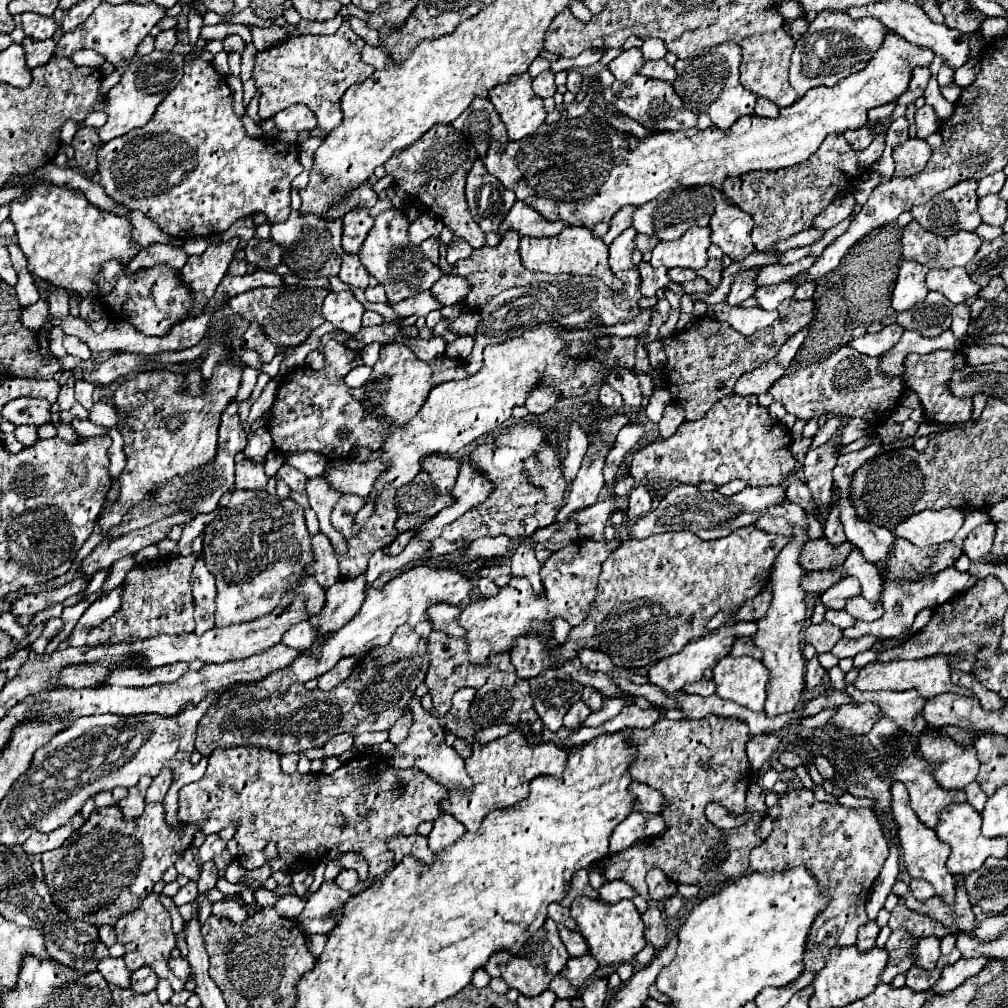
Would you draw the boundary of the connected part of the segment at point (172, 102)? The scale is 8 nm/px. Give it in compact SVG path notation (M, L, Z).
M201 58L187 60L181 82L167 94L163 104L159 104L153 118L143 128L135 128L103 144L97 152L97 162L97 172L101 174L99 184L109 198L129 210L141 210L165 234L179 240L221 234L235 220L257 212L263 212L273 224L287 220L291 212L291 182L303 172L295 144L249 138L245 134L243 122L233 114L231 90L225 76L217 74L215 68Z

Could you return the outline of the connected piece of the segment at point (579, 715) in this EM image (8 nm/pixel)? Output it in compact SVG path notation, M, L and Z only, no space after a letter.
M579 700L579 702L575 702L575 704L569 708L569 712L565 714L563 726L565 726L565 728L571 728L571 730L577 730L589 714L591 714L591 710Z

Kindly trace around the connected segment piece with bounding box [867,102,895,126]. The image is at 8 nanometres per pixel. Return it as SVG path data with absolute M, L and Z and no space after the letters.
M891 102L891 104L885 104L885 106L879 106L879 108L873 108L873 110L871 110L871 116L869 116L869 122L867 122L867 126L873 126L873 124L875 124L875 120L881 120L881 122L885 122L885 120L891 116L893 108L895 108L895 102Z

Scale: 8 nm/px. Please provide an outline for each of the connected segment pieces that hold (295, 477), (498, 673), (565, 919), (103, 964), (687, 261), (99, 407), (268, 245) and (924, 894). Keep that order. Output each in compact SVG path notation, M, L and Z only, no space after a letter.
M293 466L291 468L279 468L279 472L275 474L277 480L283 480L293 492L303 492L305 490L305 482L307 482L307 476L301 474L299 470L295 470Z
M501 654L499 666L489 676L487 684L477 690L477 694L475 694L473 702L471 702L471 708L469 708L469 718L477 726L481 726L481 728L489 728L489 726L497 726L497 724L517 724L517 722L525 722L525 724L531 726L531 732L533 734L541 734L541 730L543 730L543 722L539 720L537 712L531 708L529 684L527 684L527 680L523 680L523 678L519 678L515 674L515 668L507 660L507 654Z
M551 904L551 906L547 908L547 916L549 916L549 918L553 918L557 924L563 924L565 928L577 930L575 920L569 916L569 908L563 908L561 904Z
M103 958L97 962L97 970L103 974L103 978L121 988L129 988L129 976L131 972L127 970L123 958Z
M689 228L679 240L659 242L651 252L651 266L659 268L703 268L707 264L707 248L711 244L709 228Z
M99 402L89 410L89 420L97 426L115 428L115 408L111 408L111 404Z
M253 236L247 244L245 244L245 260L247 264L253 264L257 270L265 270L265 268L275 268L283 262L283 252L285 248L279 246L275 240L261 240L257 236Z
M911 880L909 888L911 888L911 894L913 894L917 900L929 900L931 896L935 896L931 884L927 884L925 880Z

